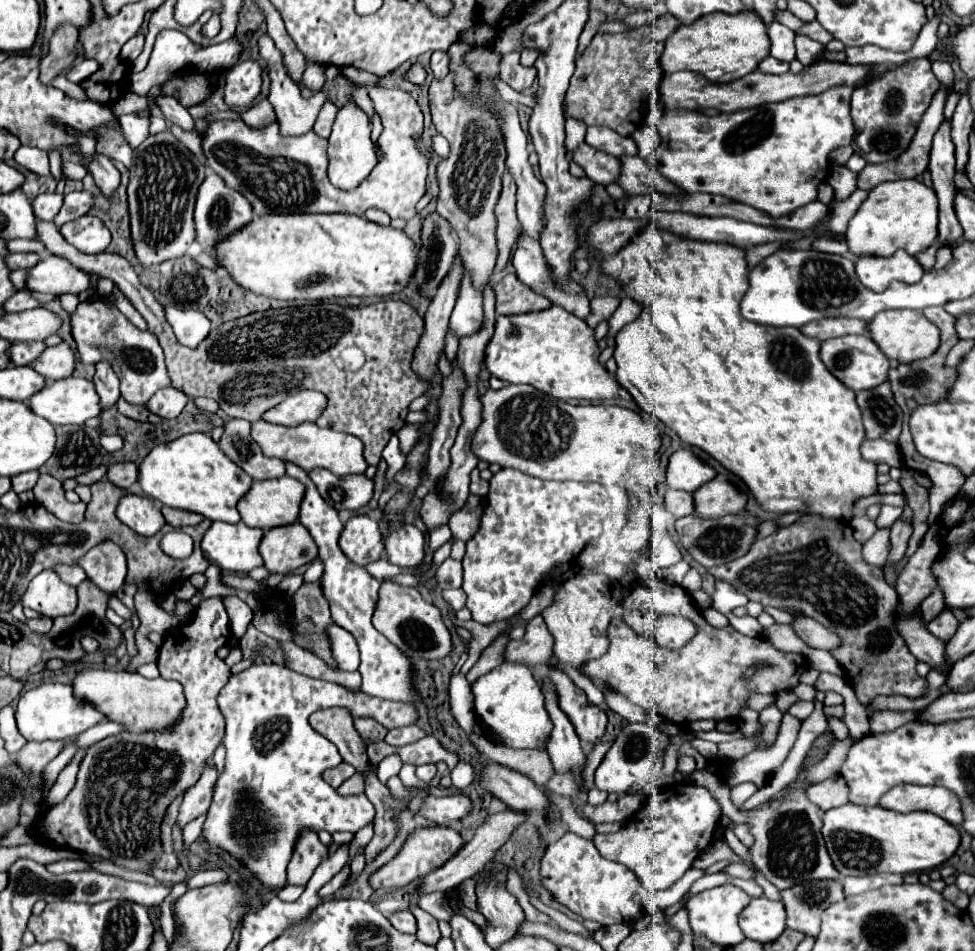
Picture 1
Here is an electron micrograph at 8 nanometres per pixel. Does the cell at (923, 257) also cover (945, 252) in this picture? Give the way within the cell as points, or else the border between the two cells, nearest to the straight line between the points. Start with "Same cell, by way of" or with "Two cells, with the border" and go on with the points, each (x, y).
Two cells, with the border (931, 271), (936, 261), (939, 245)

